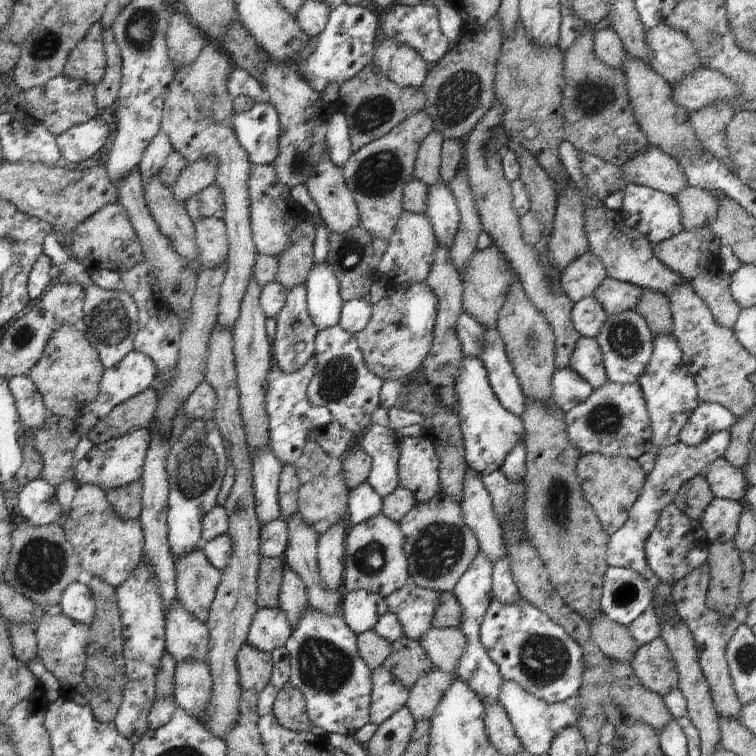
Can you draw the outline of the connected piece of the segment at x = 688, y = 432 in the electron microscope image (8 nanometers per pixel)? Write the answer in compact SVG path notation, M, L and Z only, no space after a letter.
M699 402L686 424L680 428L679 441L687 446L698 446L708 434L727 430L736 422L726 408L714 402Z

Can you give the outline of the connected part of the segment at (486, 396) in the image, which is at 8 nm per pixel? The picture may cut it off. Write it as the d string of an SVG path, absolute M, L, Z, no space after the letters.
M462 354L460 374L455 383L456 400L458 400L458 418L460 432L465 444L465 462L469 469L476 472L492 473L501 469L506 456L512 448L523 440L524 424L520 417L502 407L489 384L489 375L483 362Z

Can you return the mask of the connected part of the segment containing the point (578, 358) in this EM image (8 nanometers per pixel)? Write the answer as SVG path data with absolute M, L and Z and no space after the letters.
M580 336L570 356L570 367L594 389L601 388L608 378L603 366L602 352L594 338Z

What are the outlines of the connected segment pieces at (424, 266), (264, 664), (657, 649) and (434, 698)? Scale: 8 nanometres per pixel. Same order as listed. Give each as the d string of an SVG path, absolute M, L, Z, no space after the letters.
M403 211L394 226L394 233L387 239L388 247L377 265L377 273L381 278L392 280L394 284L425 282L430 274L430 266L434 260L437 239L426 216Z
M247 642L236 654L236 672L241 688L260 693L270 681L273 670L272 658L268 652L260 652Z
M661 637L640 645L629 665L642 686L660 697L666 696L672 688L677 688L678 672Z
M432 668L428 674L420 676L414 686L409 691L406 707L414 716L414 721L431 718L440 704L442 694L448 690L452 684L453 676L442 672L439 669Z

